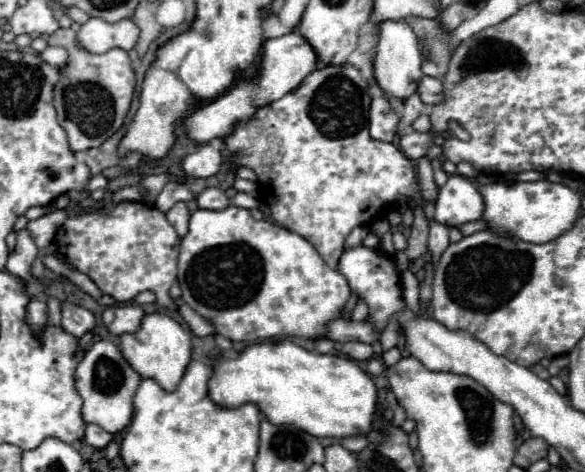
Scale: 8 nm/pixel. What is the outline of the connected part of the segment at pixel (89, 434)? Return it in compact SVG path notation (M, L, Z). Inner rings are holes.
M88 424L88 426L86 426L84 442L88 442L90 446L94 446L94 448L102 450L102 448L106 448L106 444L108 444L110 440L112 440L112 434L104 432L104 430L102 430L102 428L98 428L96 424Z

